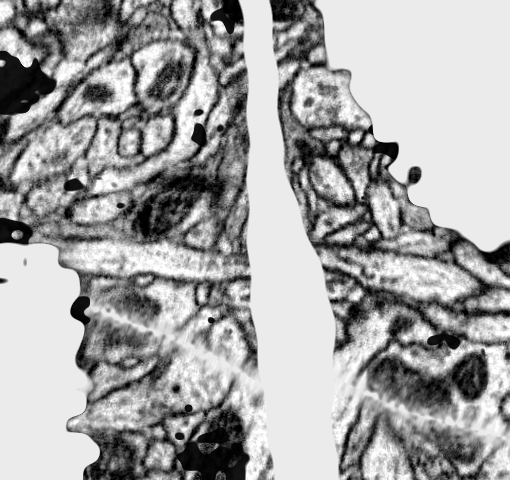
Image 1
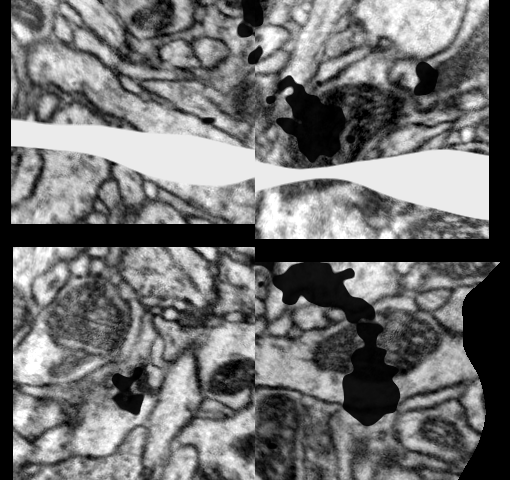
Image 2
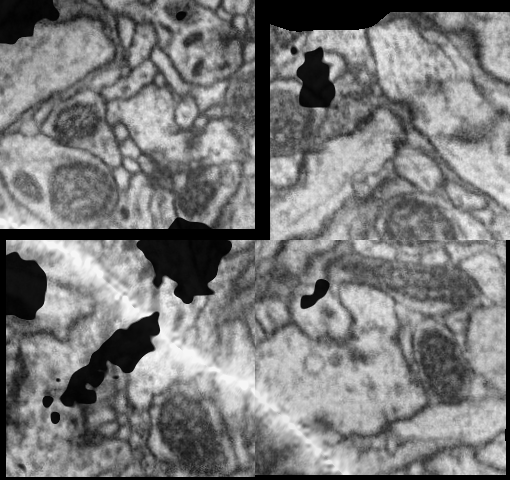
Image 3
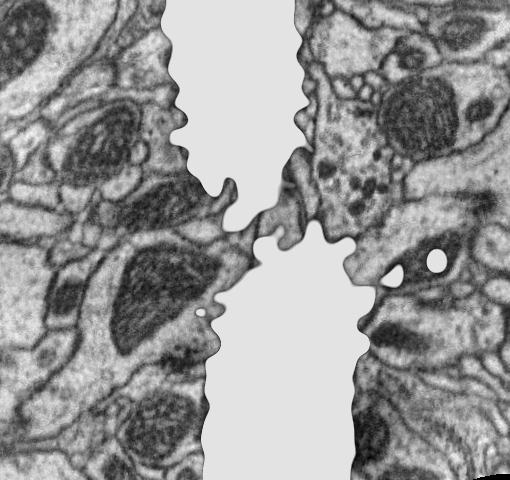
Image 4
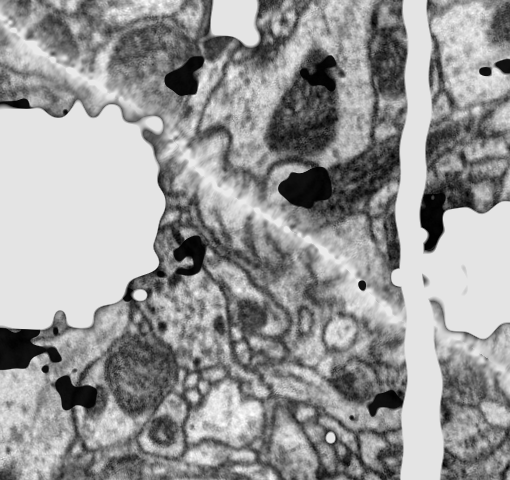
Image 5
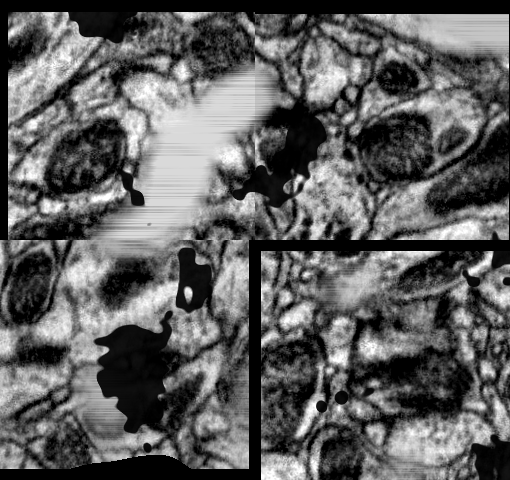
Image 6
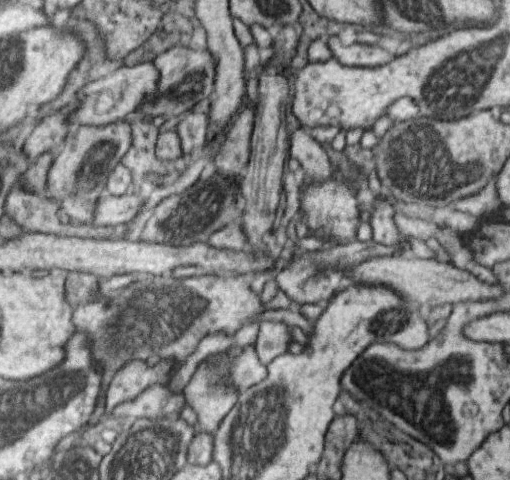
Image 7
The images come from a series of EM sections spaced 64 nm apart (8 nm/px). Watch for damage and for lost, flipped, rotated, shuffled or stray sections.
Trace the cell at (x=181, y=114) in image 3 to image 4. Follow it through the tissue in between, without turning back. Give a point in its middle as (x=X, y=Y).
(x=351, y=161)

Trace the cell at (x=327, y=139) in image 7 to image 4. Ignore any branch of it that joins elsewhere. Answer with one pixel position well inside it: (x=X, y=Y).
(x=343, y=88)

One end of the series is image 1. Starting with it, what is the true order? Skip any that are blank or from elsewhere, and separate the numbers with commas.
1, 7, 2, 4, 5, 6, 3

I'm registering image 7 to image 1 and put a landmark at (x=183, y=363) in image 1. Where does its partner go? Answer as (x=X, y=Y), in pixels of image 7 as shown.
(x=214, y=356)

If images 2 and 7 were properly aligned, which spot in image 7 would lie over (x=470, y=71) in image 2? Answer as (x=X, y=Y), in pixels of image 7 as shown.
(x=35, y=410)

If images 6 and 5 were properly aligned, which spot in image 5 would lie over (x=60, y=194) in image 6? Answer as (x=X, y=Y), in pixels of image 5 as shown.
(x=452, y=176)

